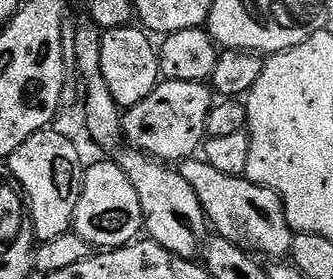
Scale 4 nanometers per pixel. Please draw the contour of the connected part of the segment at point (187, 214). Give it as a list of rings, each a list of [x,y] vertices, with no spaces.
[[[85,21],[79,27],[75,26],[73,32],[76,41],[76,71],[77,74],[82,74],[81,86],[84,88],[87,133],[106,151],[114,151],[118,146],[122,146],[116,155],[116,162],[120,165],[120,169],[124,169],[124,173],[128,173],[136,189],[136,197],[140,197],[145,234],[153,242],[171,251],[173,255],[193,260],[208,238],[205,209],[200,205],[192,185],[184,181],[181,170],[153,159],[151,155],[145,155],[142,151],[135,151],[129,145],[123,145],[123,112],[108,89],[108,81],[104,81],[104,73],[100,73],[100,45],[103,29],[91,21]]]

